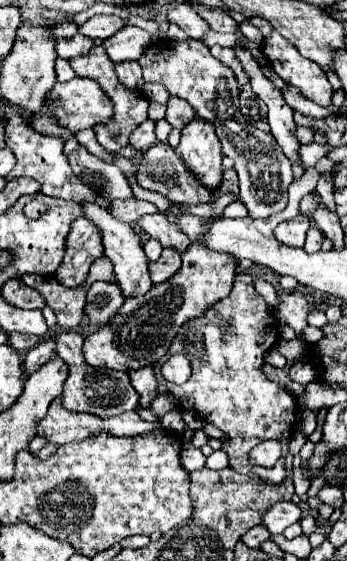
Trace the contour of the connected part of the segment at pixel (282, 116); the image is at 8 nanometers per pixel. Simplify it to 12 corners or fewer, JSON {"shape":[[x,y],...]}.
{"shape":[[237,29],[237,59],[253,91],[269,107],[269,127],[291,161],[299,161],[293,109],[243,47]]}

